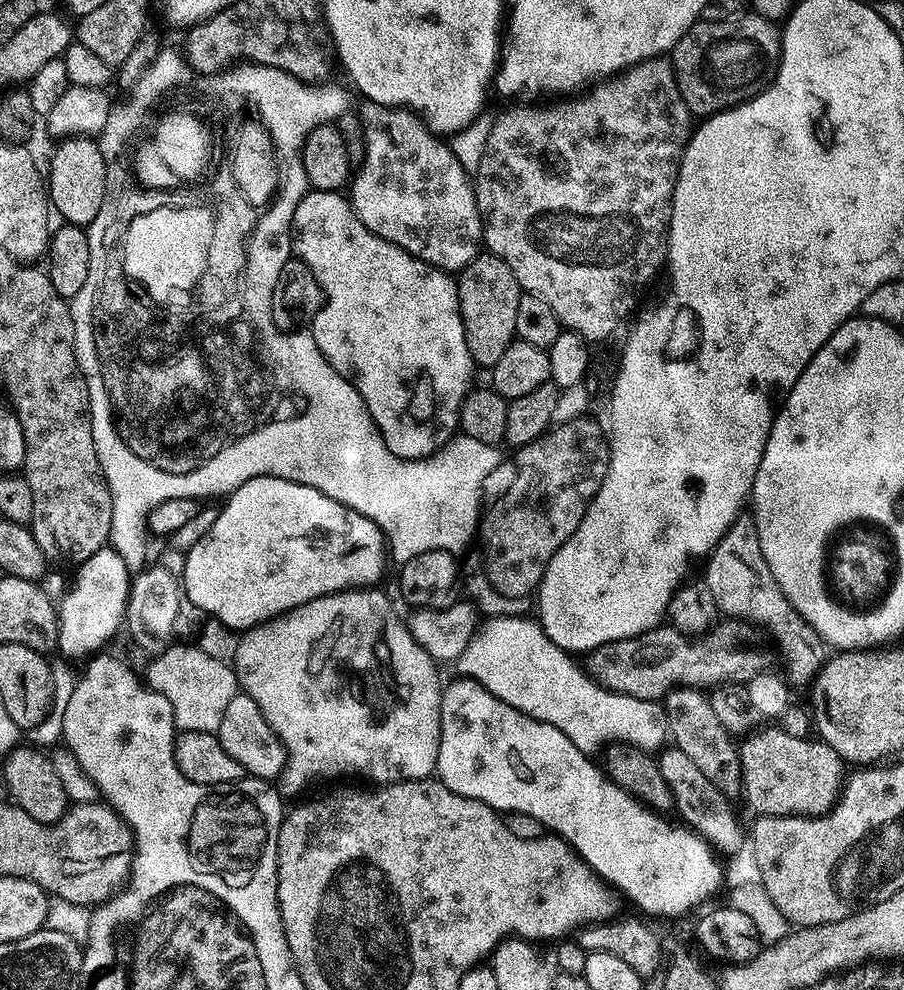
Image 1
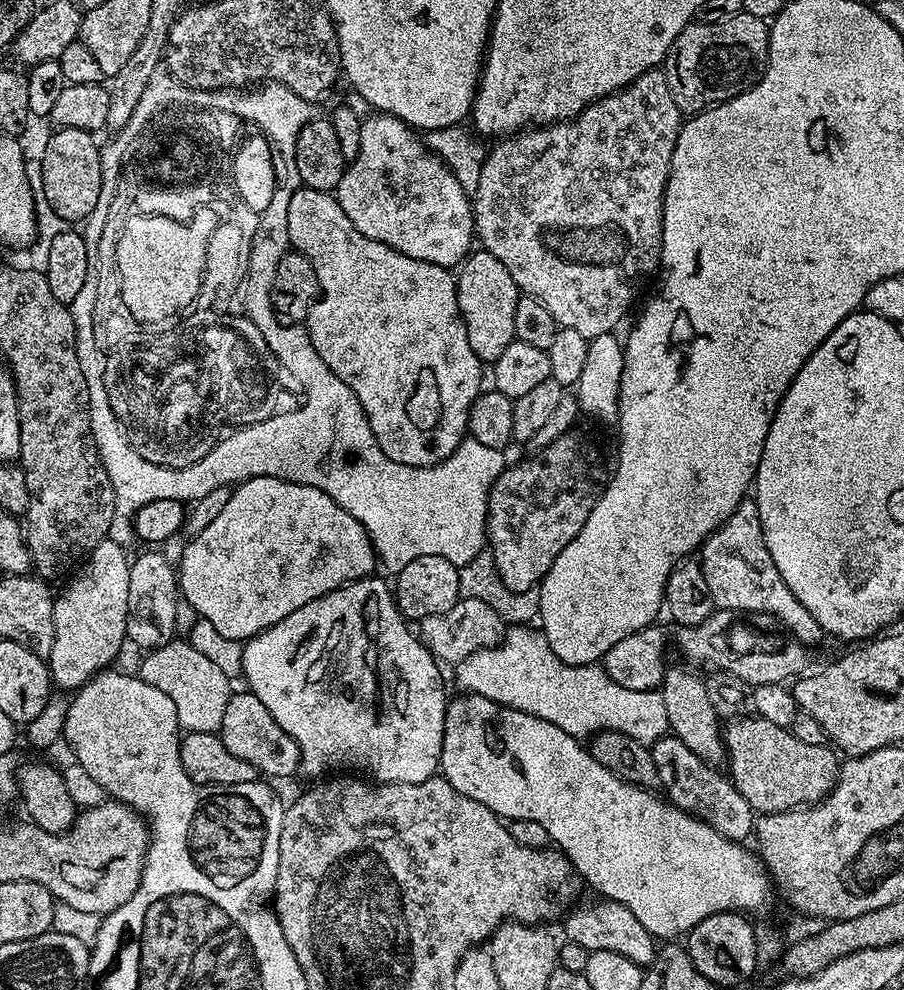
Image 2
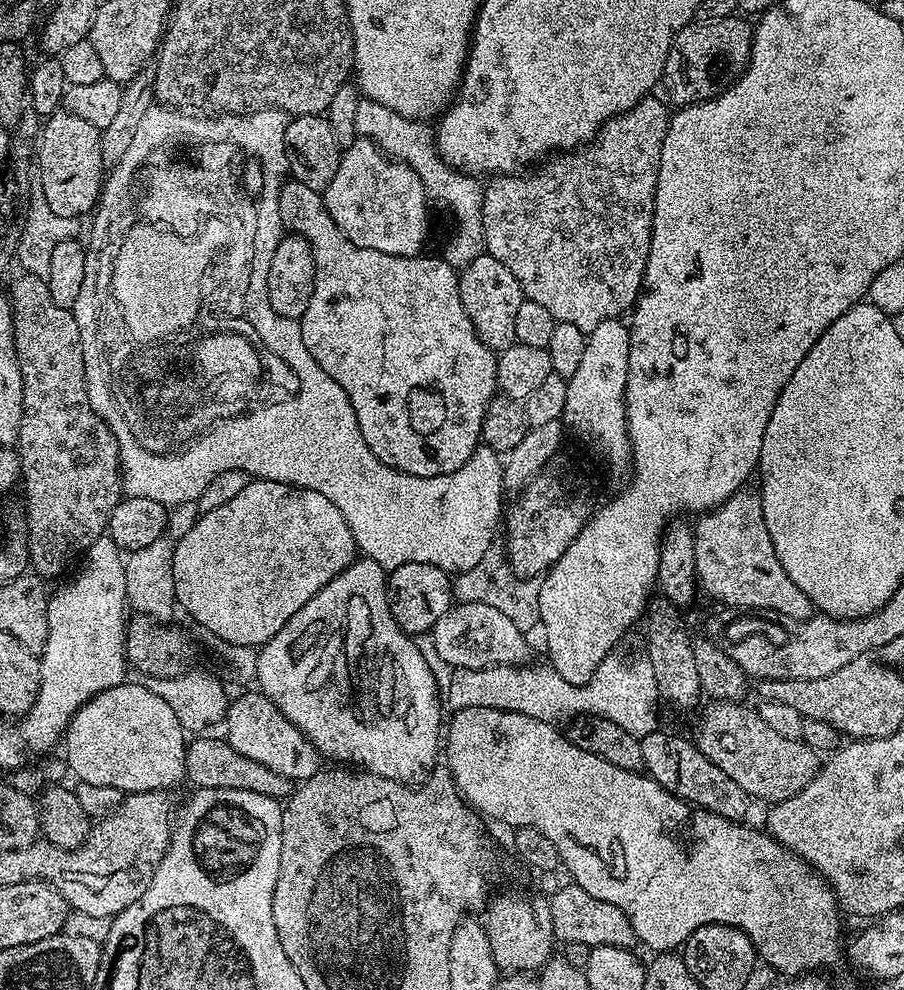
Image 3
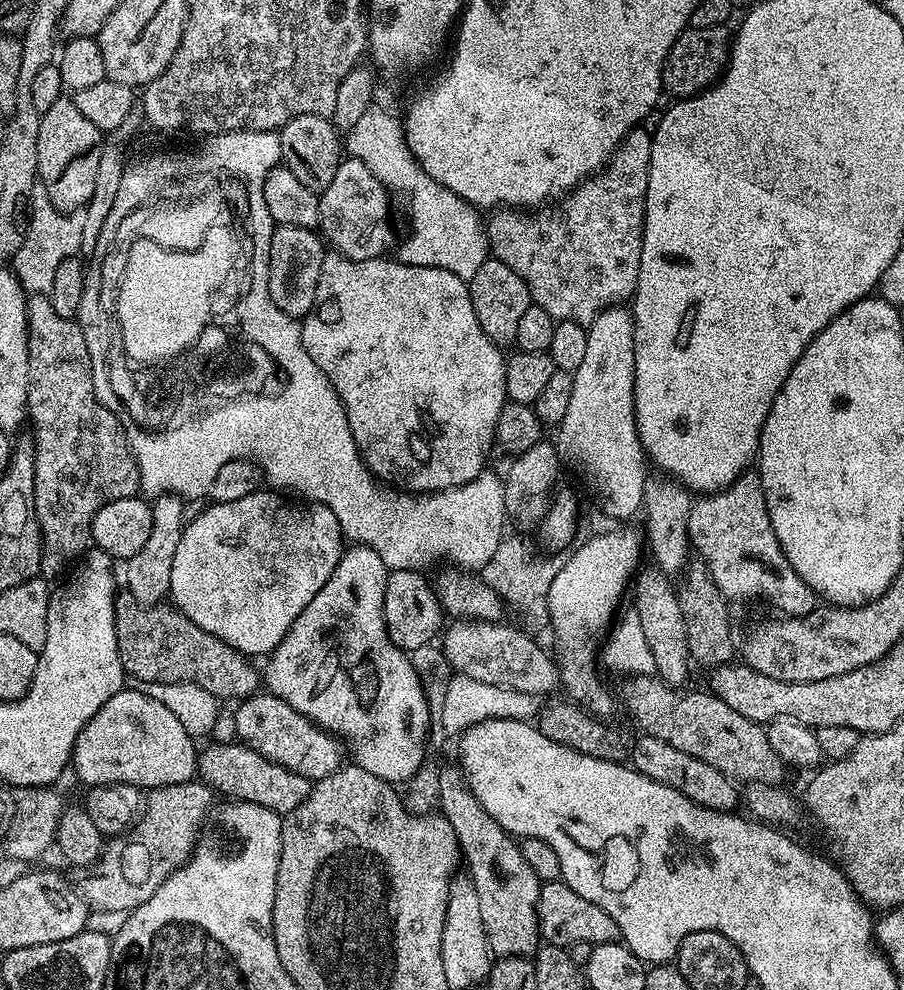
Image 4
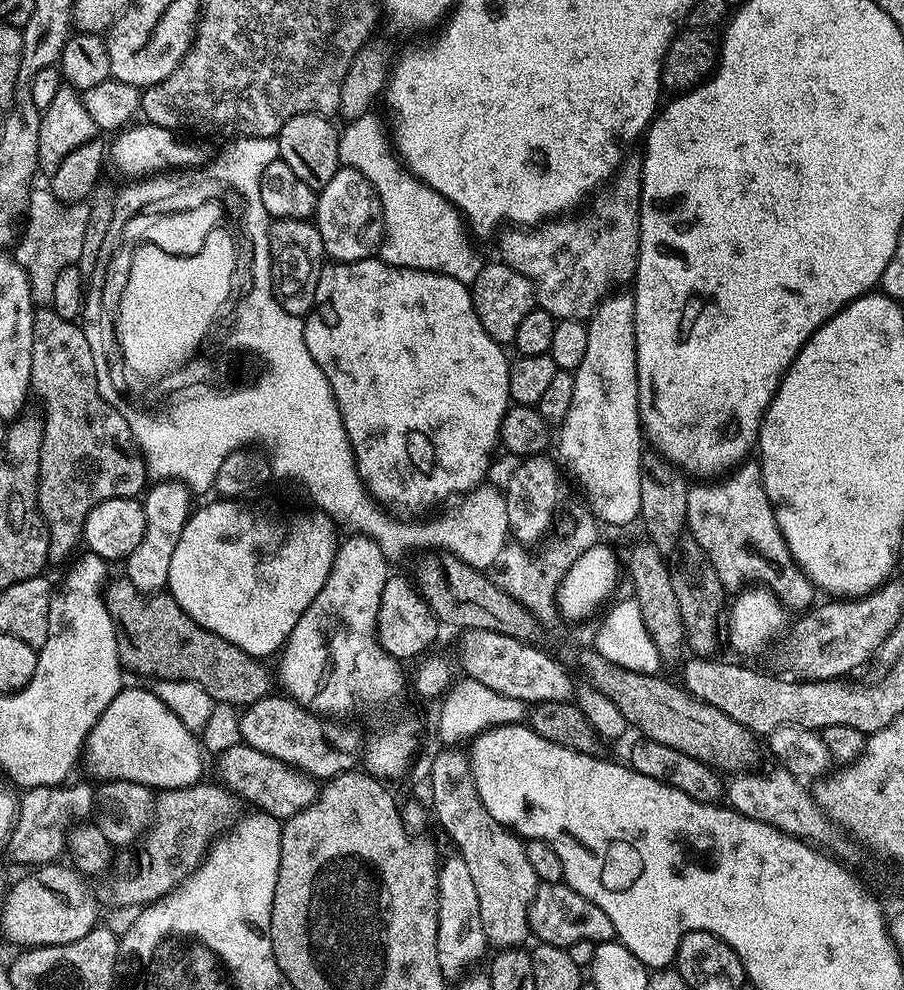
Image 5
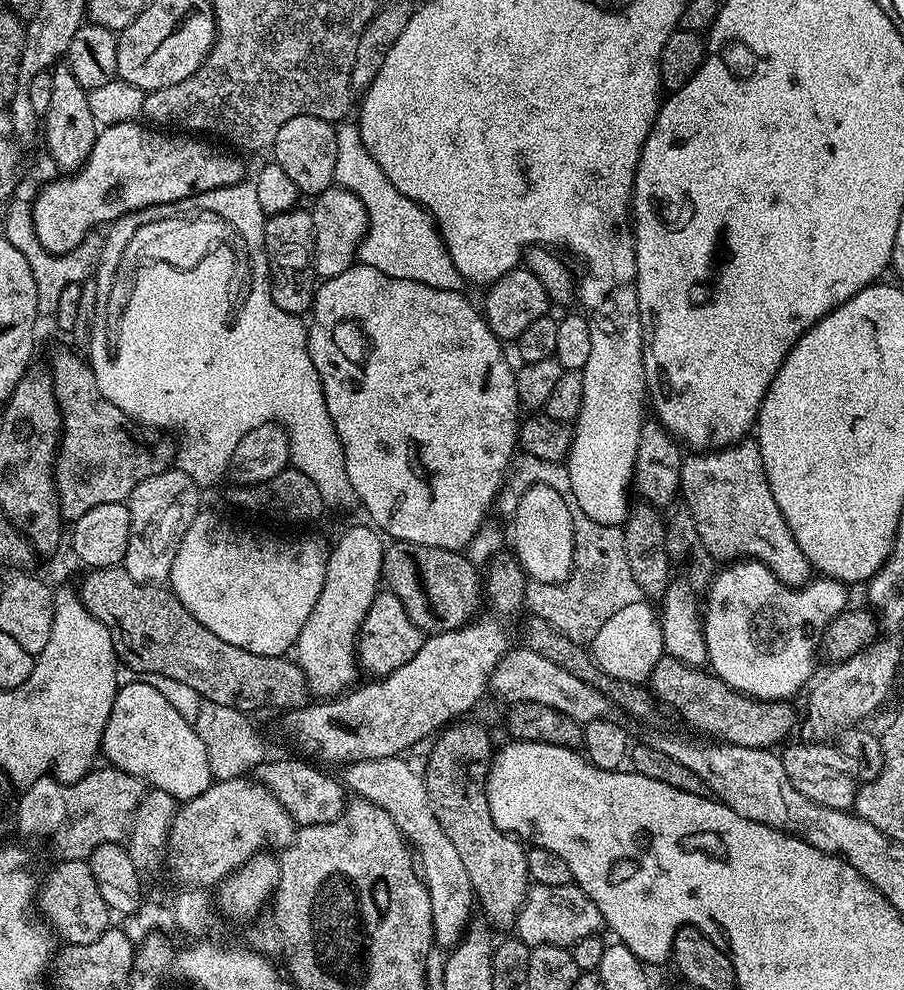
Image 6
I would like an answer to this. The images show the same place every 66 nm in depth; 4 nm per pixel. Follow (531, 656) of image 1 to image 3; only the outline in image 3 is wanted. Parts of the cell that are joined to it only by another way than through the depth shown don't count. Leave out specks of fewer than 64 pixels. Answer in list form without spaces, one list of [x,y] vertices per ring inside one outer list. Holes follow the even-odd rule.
[[[609,654],[596,668],[592,679],[583,684],[571,684],[562,678],[562,674],[555,672],[547,663],[541,662],[533,668],[529,666],[509,666],[499,664],[496,668],[458,668],[451,673],[452,677],[446,684],[446,704],[449,709],[461,708],[497,708],[507,712],[526,714],[530,718],[538,718],[547,724],[559,725],[560,720],[571,722],[577,718],[583,718],[589,714],[601,716],[610,722],[618,722],[622,730],[635,736],[645,736],[657,731],[656,704],[661,703],[660,691],[654,682],[654,666],[650,666],[647,658],[640,658],[634,662],[624,656]]]

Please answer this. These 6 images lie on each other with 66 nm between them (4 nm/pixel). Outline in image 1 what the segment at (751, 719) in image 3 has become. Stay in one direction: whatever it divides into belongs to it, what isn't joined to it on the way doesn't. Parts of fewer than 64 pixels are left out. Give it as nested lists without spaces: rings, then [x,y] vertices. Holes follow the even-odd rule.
[[[778,726],[759,732],[749,735],[742,744],[743,793],[748,796],[753,813],[813,817],[830,812],[846,783],[845,761],[819,738],[793,738]]]

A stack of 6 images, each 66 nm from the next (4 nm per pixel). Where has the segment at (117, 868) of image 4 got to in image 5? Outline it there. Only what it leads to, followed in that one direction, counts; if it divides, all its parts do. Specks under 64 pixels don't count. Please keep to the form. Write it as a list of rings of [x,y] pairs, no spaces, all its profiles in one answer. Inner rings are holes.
[[[204,783],[172,786],[157,795],[156,814],[142,840],[144,857],[136,868],[136,877],[120,888],[119,899],[123,903],[149,906],[161,900],[205,863],[210,845],[220,836],[219,832],[227,833],[233,827],[237,797],[219,783]]]

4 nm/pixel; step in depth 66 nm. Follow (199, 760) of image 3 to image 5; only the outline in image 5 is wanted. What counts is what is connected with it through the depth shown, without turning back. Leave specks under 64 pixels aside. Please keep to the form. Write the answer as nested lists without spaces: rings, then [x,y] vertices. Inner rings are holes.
[[[243,742],[236,744],[228,752],[223,753],[223,756],[219,760],[221,760],[221,778],[219,777],[219,779],[222,781],[223,787],[227,788],[233,796],[239,798],[241,801],[246,800],[248,803],[261,808],[259,811],[265,817],[287,818],[296,816],[317,800],[318,784],[313,777],[308,776],[301,768],[290,766],[270,754],[262,754],[262,750],[254,750],[248,744]]]

